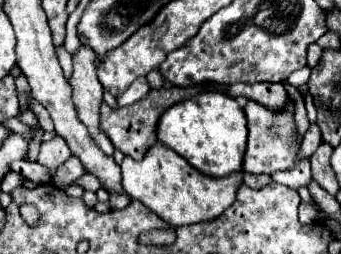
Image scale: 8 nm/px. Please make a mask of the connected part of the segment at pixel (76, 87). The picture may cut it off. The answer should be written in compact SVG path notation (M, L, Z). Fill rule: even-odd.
M80 46L80 50L74 56L74 74L72 74L70 86L74 90L74 106L76 106L78 118L86 124L90 136L100 146L100 150L106 156L112 156L114 146L108 140L108 136L104 136L100 132L100 124L98 124L102 88L100 88L100 80L96 76L96 58L98 56L90 48Z

